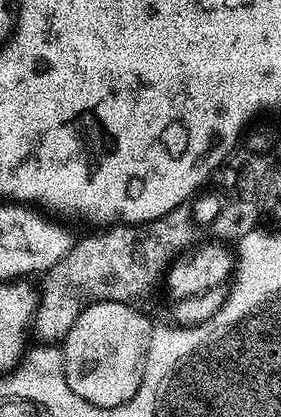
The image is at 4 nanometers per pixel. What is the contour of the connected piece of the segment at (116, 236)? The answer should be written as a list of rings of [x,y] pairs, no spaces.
[[[188,205],[177,206],[161,218],[150,222],[136,224],[118,224],[110,226],[104,232],[93,232],[90,238],[78,237],[73,247],[49,270],[46,270],[39,282],[39,297],[37,310],[33,313],[31,323],[32,333],[37,333],[36,341],[41,344],[61,344],[75,324],[76,318],[89,303],[103,301],[117,301],[136,303],[136,298],[149,294],[157,285],[161,286],[167,271],[173,266],[176,255],[180,250],[189,246],[189,237],[194,227],[191,225],[191,210]]]

